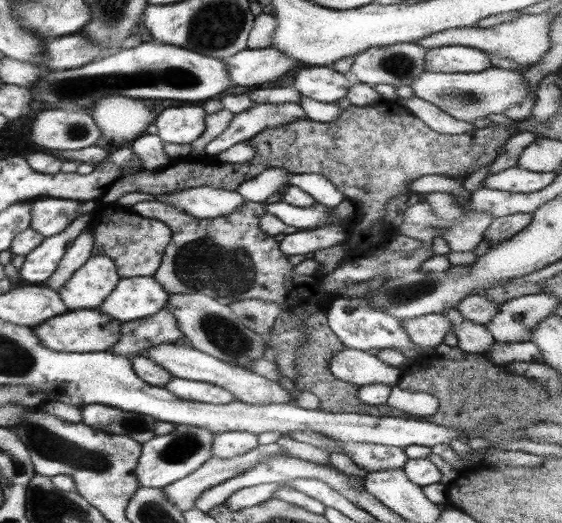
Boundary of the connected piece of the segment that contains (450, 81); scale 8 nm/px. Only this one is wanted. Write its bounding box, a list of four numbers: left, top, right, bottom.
[412,67,529,123]

